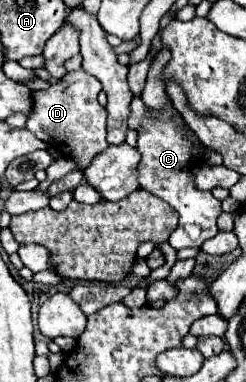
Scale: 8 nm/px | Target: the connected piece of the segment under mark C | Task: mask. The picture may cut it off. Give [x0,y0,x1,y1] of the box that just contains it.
[138,111,222,251]

